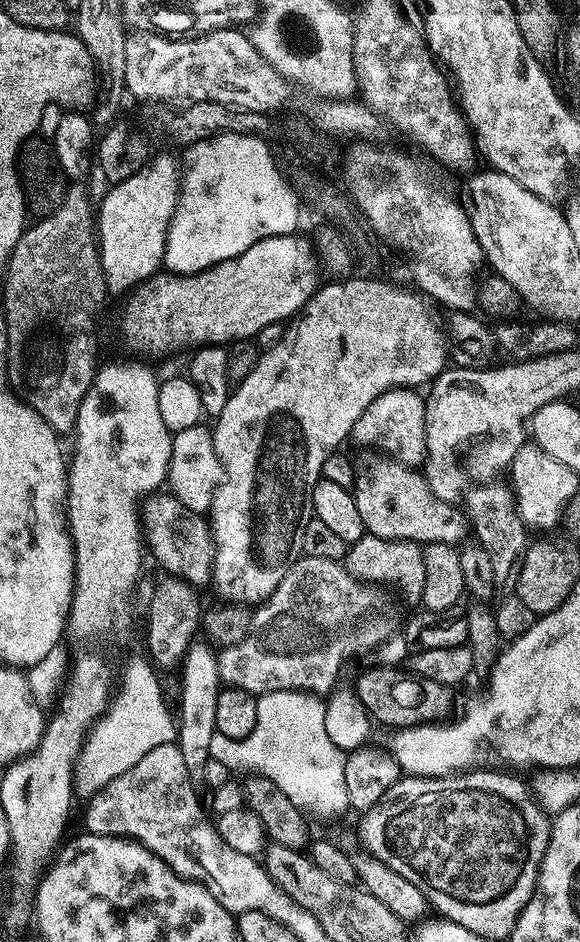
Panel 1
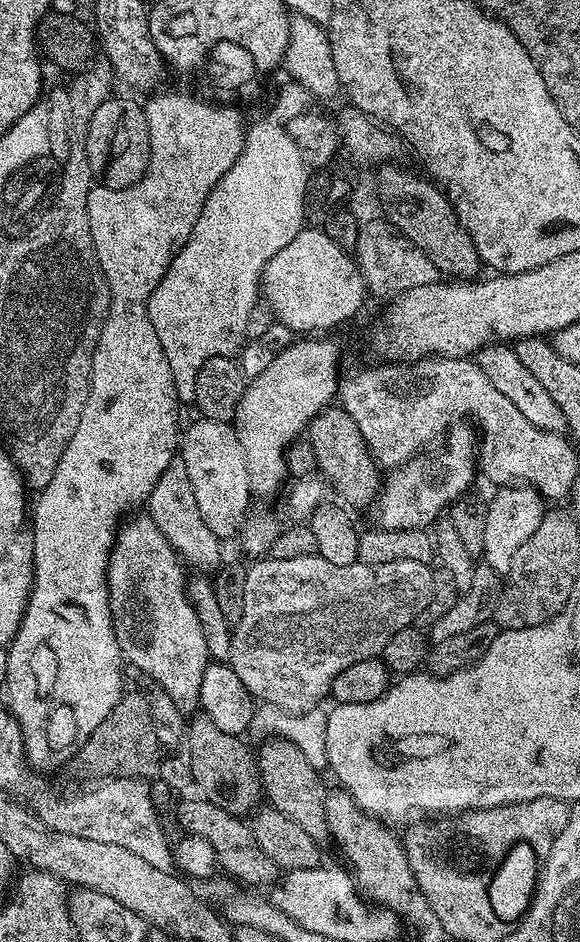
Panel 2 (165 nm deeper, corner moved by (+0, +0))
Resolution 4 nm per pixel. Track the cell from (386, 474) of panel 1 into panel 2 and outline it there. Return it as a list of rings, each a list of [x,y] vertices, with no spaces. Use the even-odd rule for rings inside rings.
[[[339,406],[321,409],[309,421],[307,436],[308,444],[312,447],[312,456],[316,459],[317,466],[324,471],[323,479],[330,485],[331,491],[333,488],[349,509],[364,508],[367,504],[369,507],[380,494],[382,476],[379,476],[381,473],[364,444],[358,426],[344,413],[344,409]]]

